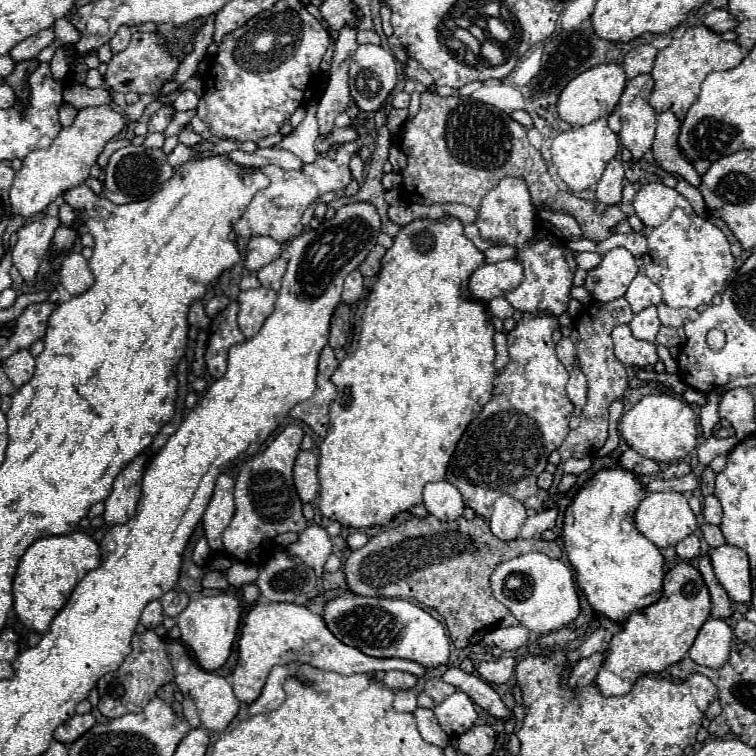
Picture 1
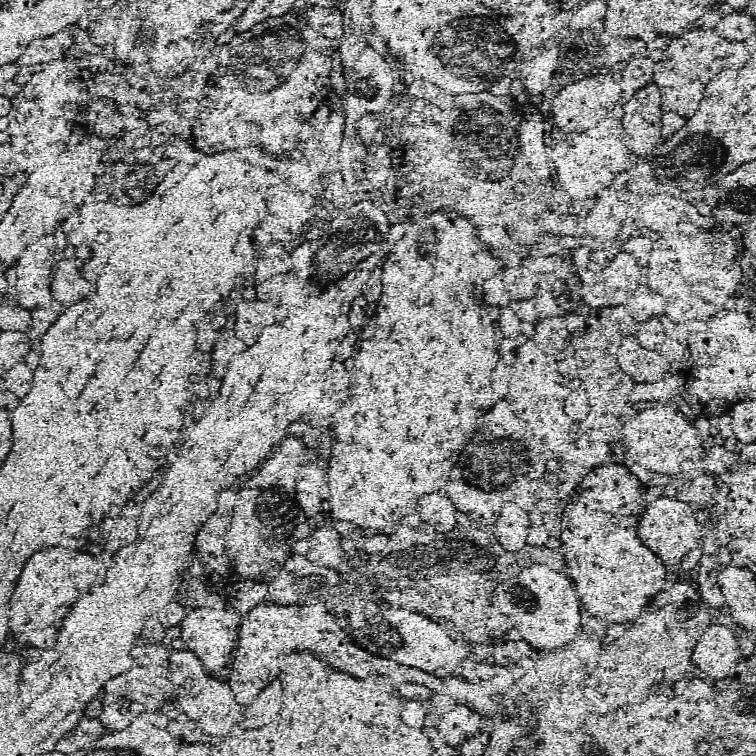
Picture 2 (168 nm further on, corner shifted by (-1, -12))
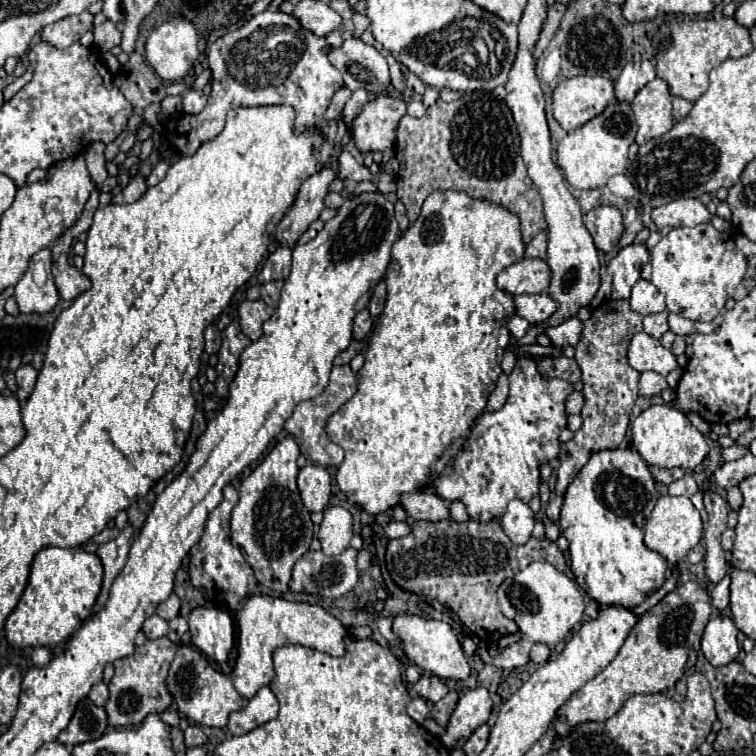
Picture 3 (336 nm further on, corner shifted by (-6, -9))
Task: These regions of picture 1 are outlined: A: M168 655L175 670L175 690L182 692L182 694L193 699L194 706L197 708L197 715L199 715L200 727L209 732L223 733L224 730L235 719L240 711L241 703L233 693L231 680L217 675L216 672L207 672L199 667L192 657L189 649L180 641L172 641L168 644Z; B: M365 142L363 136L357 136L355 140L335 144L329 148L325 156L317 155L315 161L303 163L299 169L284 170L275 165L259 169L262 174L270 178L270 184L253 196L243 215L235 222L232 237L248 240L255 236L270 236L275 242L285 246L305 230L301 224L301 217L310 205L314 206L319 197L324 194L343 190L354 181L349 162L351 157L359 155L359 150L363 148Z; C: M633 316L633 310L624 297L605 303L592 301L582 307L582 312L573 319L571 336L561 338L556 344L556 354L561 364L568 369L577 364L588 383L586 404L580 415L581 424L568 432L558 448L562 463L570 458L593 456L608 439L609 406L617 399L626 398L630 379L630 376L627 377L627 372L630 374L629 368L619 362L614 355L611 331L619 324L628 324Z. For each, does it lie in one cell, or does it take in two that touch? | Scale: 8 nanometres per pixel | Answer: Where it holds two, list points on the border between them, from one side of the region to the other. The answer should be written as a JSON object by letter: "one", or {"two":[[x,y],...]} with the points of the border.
{"A":"one","B":"one","C":{"two":[[568,338],[574,346],[577,363]]}}

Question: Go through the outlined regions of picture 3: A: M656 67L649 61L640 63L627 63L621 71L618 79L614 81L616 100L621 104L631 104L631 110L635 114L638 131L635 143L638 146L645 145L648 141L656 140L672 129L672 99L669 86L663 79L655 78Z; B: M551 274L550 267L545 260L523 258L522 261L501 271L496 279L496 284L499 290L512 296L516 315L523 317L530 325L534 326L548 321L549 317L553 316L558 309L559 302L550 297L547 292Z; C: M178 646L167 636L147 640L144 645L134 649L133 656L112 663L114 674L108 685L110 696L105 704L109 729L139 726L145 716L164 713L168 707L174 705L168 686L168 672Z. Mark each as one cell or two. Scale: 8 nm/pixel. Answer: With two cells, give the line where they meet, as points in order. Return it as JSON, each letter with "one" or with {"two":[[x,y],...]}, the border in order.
{"A":{"two":[[656,78],[645,84],[636,93],[631,103]]},"B":{"two":[[546,291],[529,294],[512,296]]},"C":"one"}

